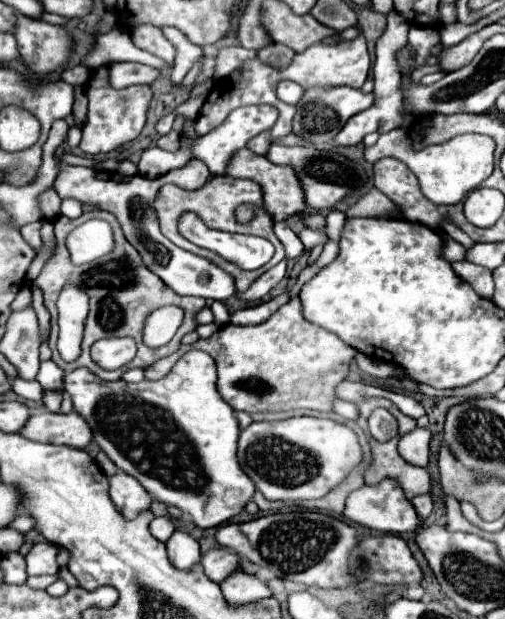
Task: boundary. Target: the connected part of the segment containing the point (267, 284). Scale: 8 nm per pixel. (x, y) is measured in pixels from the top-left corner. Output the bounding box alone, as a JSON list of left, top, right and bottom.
[239,261,287,301]

